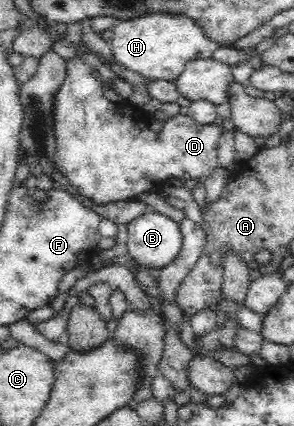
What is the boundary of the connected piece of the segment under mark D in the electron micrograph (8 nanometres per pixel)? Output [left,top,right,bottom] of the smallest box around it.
[52,60,222,206]

